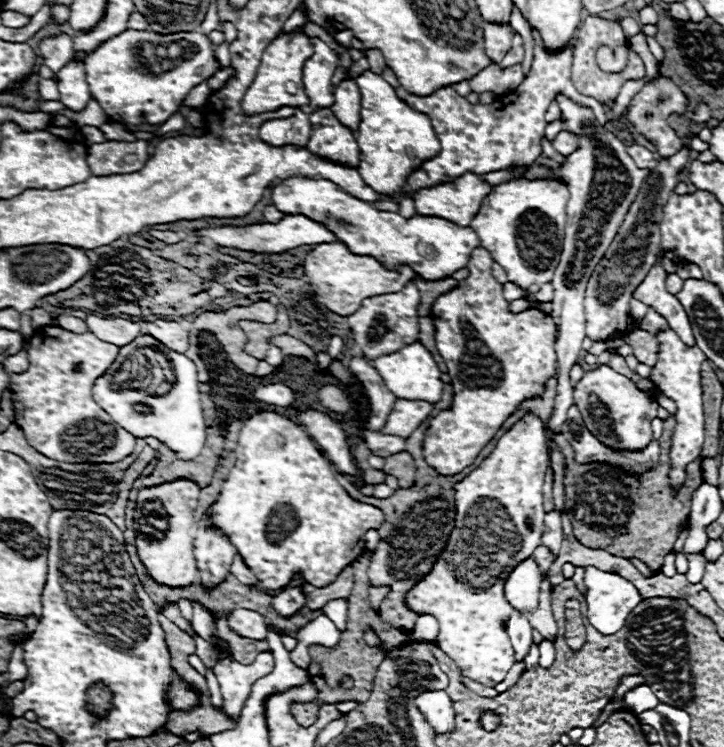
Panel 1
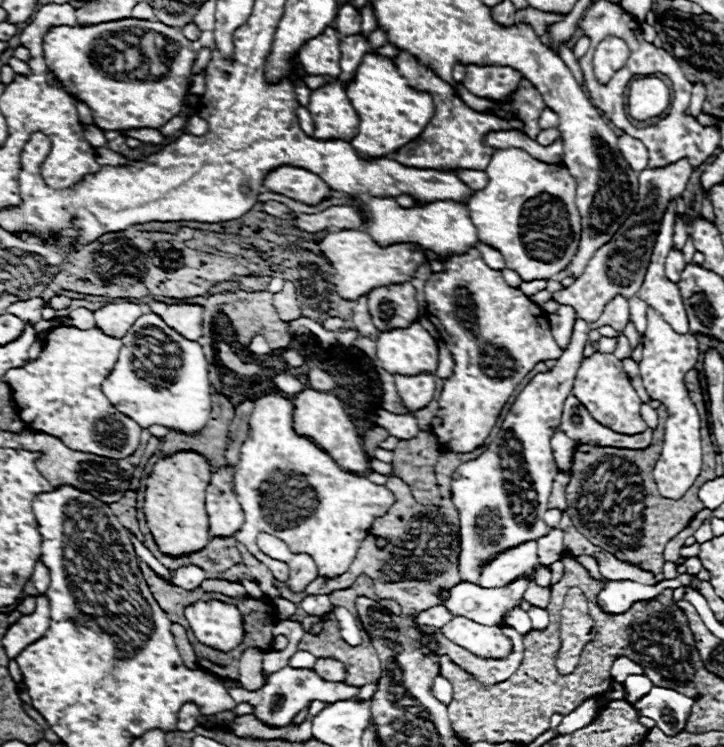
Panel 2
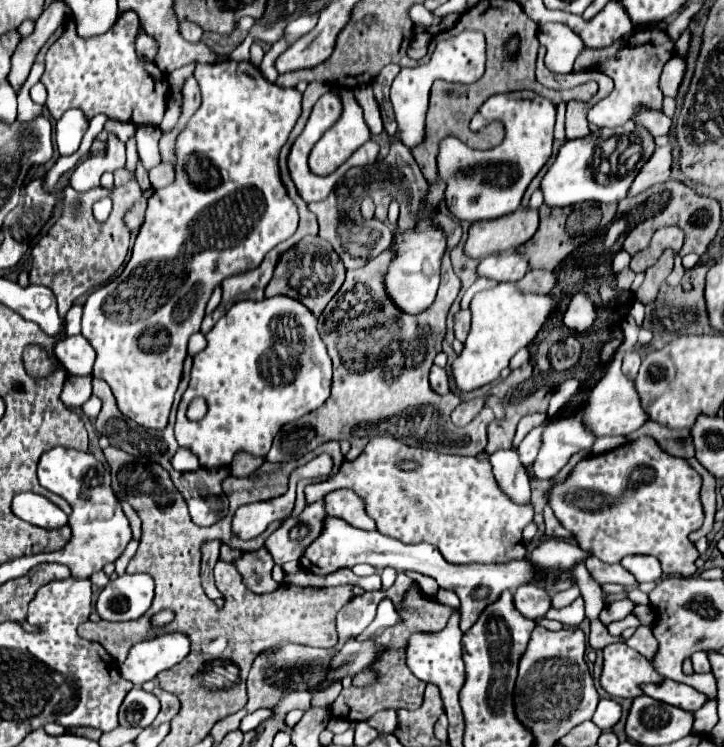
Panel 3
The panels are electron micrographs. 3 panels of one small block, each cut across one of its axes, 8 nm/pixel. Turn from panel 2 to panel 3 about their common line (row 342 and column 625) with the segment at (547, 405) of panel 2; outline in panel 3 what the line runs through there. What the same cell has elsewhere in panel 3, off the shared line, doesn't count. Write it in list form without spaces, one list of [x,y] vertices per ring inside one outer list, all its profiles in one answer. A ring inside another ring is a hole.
[[[590,556],[590,558],[586,558],[586,568],[588,568],[588,572],[592,574],[592,578],[598,584],[616,582],[616,584],[622,584],[626,588],[634,588],[636,586],[636,578],[630,576],[630,572],[626,568],[622,568],[620,564],[610,566],[610,564],[598,560],[596,556]]]

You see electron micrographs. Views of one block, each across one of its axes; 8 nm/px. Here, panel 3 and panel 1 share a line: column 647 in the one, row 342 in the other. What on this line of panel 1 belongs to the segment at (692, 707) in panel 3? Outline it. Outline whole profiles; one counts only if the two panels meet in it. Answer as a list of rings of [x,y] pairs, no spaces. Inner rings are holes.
[[[658,254],[656,264],[652,266],[652,270],[648,272],[644,282],[636,288],[636,292],[632,296],[638,298],[640,302],[644,302],[646,306],[654,308],[656,312],[660,312],[666,318],[666,322],[676,330],[680,340],[684,344],[692,346],[694,344],[694,334],[692,334],[688,314],[684,312],[678,298],[666,290],[666,284],[664,284],[666,282],[666,270],[662,266],[662,258],[664,256]]]

